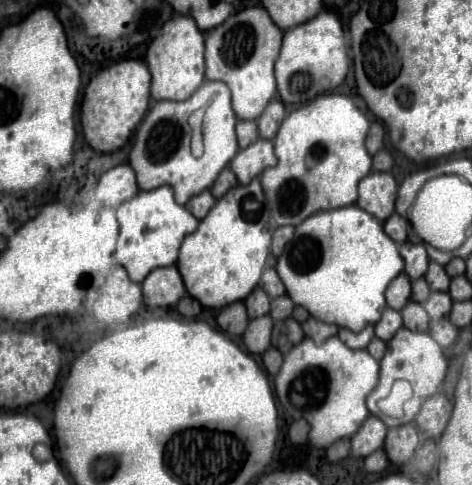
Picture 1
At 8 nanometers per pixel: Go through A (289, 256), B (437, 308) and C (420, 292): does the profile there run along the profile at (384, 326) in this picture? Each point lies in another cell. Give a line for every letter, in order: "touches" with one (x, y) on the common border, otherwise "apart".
A: touches (381, 315)
B: apart
C: apart

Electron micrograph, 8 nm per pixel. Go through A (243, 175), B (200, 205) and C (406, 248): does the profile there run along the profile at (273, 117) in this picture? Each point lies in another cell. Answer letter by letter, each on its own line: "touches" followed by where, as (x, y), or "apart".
A: touches (265, 138)
B: apart
C: apart

